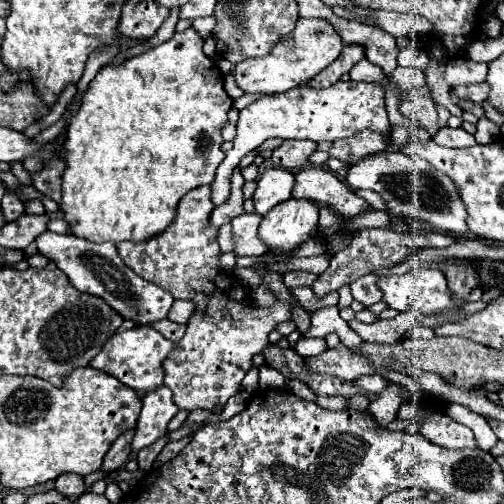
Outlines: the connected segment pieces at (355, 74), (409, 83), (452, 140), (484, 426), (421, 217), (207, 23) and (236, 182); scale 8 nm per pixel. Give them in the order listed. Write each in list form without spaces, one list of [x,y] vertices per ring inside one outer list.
[[[366,59],[358,61],[350,70],[349,76],[354,81],[370,81],[370,83],[376,83],[376,79],[380,79],[380,83],[388,81],[388,77],[382,73],[382,69],[372,65],[372,63],[368,63]]]
[[[398,66],[391,79],[404,91],[410,88],[422,87],[426,84],[425,75],[419,69]]]
[[[442,127],[436,135],[434,135],[434,143],[442,145],[442,147],[472,147],[474,135],[466,133],[462,127],[452,129],[452,127]]]
[[[450,403],[450,405],[446,407],[446,411],[448,411],[448,415],[456,417],[460,423],[464,423],[466,427],[472,429],[472,433],[474,433],[474,437],[476,437],[476,445],[478,445],[480,449],[490,451],[490,449],[498,443],[498,437],[496,437],[494,431],[490,429],[488,421],[486,421],[484,417],[480,417],[478,413],[472,413],[472,411],[468,411],[468,409],[460,407],[460,405],[454,405],[454,403]]]
[[[380,153],[362,159],[360,163],[348,169],[346,181],[352,189],[372,189],[376,191],[386,207],[390,217],[412,217],[422,223],[428,223],[438,233],[448,233],[454,237],[470,237],[466,205],[456,189],[456,183],[434,169],[426,159],[410,157],[406,153]]]
[[[210,15],[210,17],[198,17],[198,19],[194,19],[194,21],[192,21],[192,27],[196,27],[196,31],[198,31],[198,29],[202,29],[202,35],[200,35],[200,37],[204,37],[204,39],[206,39],[206,37],[212,33],[214,25],[216,25],[214,21],[216,21],[216,19],[214,19],[214,15]]]
[[[234,169],[232,173],[232,181],[230,181],[230,197],[224,205],[220,205],[220,211],[224,213],[226,219],[232,219],[232,217],[238,217],[244,213],[242,209],[242,203],[244,203],[244,195],[242,195],[242,185],[244,185],[244,179],[242,179],[242,173],[240,169]]]

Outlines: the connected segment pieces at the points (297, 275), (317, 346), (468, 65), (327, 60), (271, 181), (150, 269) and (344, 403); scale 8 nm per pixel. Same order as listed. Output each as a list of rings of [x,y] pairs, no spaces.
[[[288,271],[288,273],[286,273],[286,285],[288,285],[290,289],[302,287],[302,285],[310,287],[316,279],[318,279],[318,275],[316,275],[316,273],[308,273],[308,271]]]
[[[301,337],[294,347],[296,353],[305,359],[319,355],[325,349],[327,349],[327,346],[324,338]]]
[[[458,57],[458,59],[452,59],[446,65],[444,81],[450,87],[468,85],[468,83],[480,83],[480,81],[486,79],[486,73],[488,73],[488,65],[486,63],[474,63],[472,59]]]
[[[298,19],[294,31],[286,37],[290,45],[278,43],[272,53],[264,55],[264,57],[248,57],[244,61],[240,61],[238,65],[234,65],[234,77],[236,77],[236,85],[244,91],[244,93],[284,93],[292,87],[298,87],[306,81],[310,81],[316,73],[320,73],[324,67],[328,67],[332,61],[336,61],[336,57],[342,51],[342,41],[336,33],[336,29],[332,29],[332,25],[328,25],[328,21],[316,21],[316,19]]]
[[[272,167],[268,169],[260,179],[258,179],[258,189],[254,193],[254,211],[264,215],[268,213],[274,205],[286,201],[292,197],[292,189],[294,189],[294,175],[286,169],[280,167]]]
[[[196,187],[196,189],[188,191],[184,195],[184,199],[180,199],[178,207],[176,207],[176,217],[166,227],[164,233],[158,233],[146,241],[138,241],[138,243],[122,241],[118,245],[118,253],[120,253],[122,261],[136,275],[140,275],[148,283],[154,283],[154,285],[166,289],[168,293],[174,295],[174,299],[190,299],[196,305],[194,315],[188,321],[186,335],[178,341],[176,349],[172,351],[172,357],[168,357],[168,361],[164,361],[164,371],[166,371],[164,383],[174,393],[174,403],[178,405],[178,409],[188,409],[188,411],[198,409],[198,407],[212,411],[214,405],[224,405],[232,395],[236,395],[240,391],[240,383],[242,383],[244,375],[252,367],[252,357],[256,353],[262,353],[264,347],[270,343],[268,333],[274,331],[276,323],[292,319],[290,303],[276,301],[270,309],[254,307],[254,305],[250,305],[248,291],[234,279],[234,275],[226,275],[220,271],[218,259],[216,259],[216,255],[220,253],[220,247],[216,243],[218,229],[212,229],[208,225],[208,217],[212,213],[212,209],[214,209],[214,205],[210,201],[210,189]]]
[[[341,396],[318,397],[316,403],[327,410],[347,411],[350,399]]]

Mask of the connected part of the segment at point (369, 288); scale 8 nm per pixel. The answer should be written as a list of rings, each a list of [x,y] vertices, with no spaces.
[[[372,273],[358,278],[350,285],[351,294],[354,300],[360,301],[364,307],[370,307],[372,303],[378,303],[382,299],[380,289],[376,287],[378,277]]]

